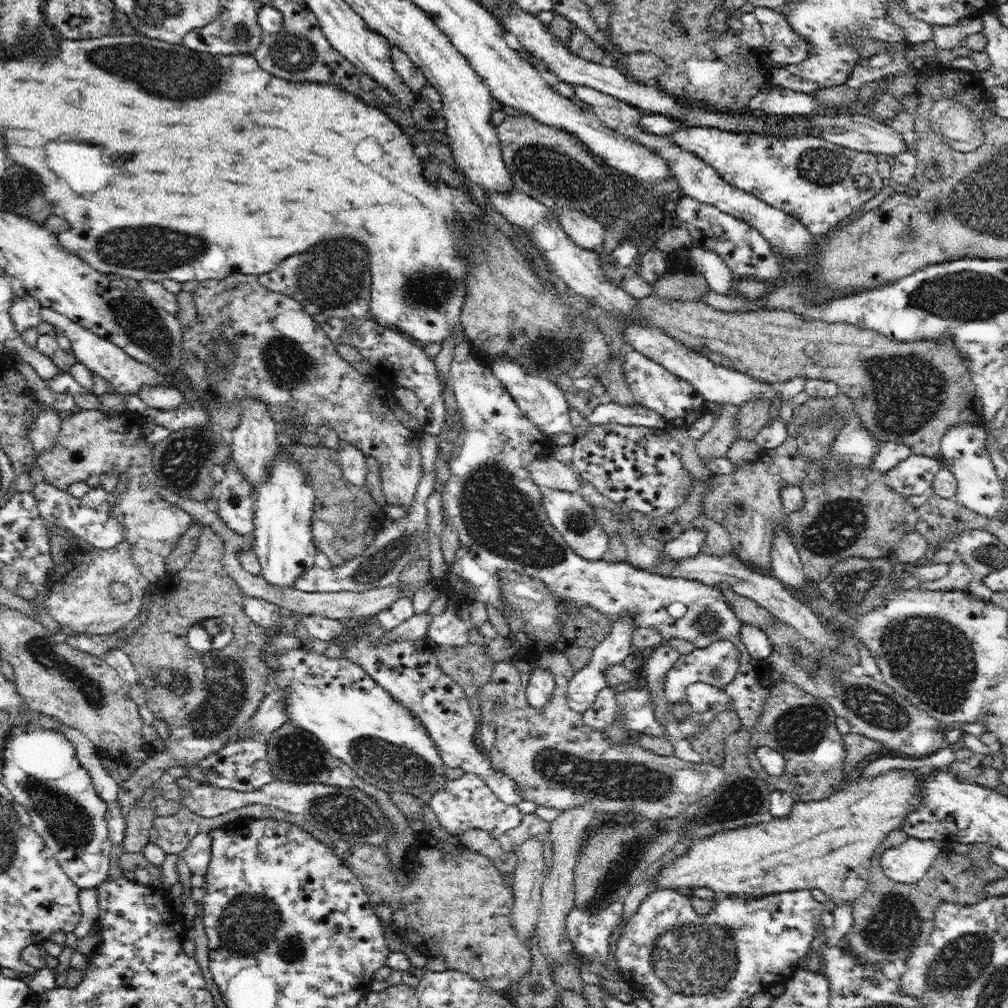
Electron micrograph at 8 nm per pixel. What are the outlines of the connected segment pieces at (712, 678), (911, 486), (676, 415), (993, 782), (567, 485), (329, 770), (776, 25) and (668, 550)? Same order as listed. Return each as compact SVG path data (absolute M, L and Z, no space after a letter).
M719 640L704 648L695 648L686 655L680 655L674 666L668 670L664 678L665 697L670 706L678 702L687 702L687 688L694 683L706 683L723 688L732 683L739 667L739 650L729 640Z
M912 455L885 472L885 485L906 497L930 492L934 476L941 468L941 460Z
M631 352L624 357L624 380L628 383L637 404L657 412L667 422L678 427L690 427L706 410L705 399L683 379L675 377L664 366L644 357L641 353Z
M959 745L955 749L955 758L944 768L933 768L932 771L940 769L950 769L956 773L956 777L963 782L980 783L981 786L1002 791L1003 784L1000 781L1000 771L1005 767L1005 756L998 751L994 754L990 752L985 755L970 751L969 748Z
M555 457L538 458L529 464L529 471L532 480L540 487L547 486L552 489L578 492L580 474L572 464L566 465Z
M290 721L285 722L276 729L266 741L268 762L272 765L274 778L285 782L342 784L342 786L353 786L362 788L368 786L360 779L353 769L344 761L340 762L334 758L323 742L314 733L292 725Z
M756 7L753 13L762 25L763 48L777 66L796 64L813 53L813 46L793 31L780 10Z
M688 527L678 538L665 542L661 548L659 562L680 562L684 558L696 556L702 542L705 542L706 533L703 530Z

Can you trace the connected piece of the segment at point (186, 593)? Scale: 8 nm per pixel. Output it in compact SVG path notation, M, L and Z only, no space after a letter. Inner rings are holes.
M203 526L198 537L198 544L193 550L188 564L177 573L173 574L173 586L162 588L162 600L152 600L147 619L136 627L136 630L121 647L128 655L135 667L135 679L145 690L147 701L145 704L155 714L157 719L162 719L169 728L169 738L164 750L155 752L150 758L136 767L130 778L119 784L117 802L126 816L136 801L165 777L164 771L172 766L196 765L200 759L220 750L242 728L248 725L252 716L256 714L261 700L265 697L264 686L271 674L268 665L263 661L263 650L267 642L267 631L256 624L244 611L243 598L240 587L227 576L223 569L221 556L227 547L209 527ZM206 618L220 618L232 628L233 638L221 650L213 649L207 653L200 653L192 649L186 640L186 634L190 627L198 621Z

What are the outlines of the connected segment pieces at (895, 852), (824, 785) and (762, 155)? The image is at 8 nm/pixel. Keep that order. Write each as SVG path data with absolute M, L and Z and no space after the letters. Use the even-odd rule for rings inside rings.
M908 836L900 846L892 848L881 858L881 868L893 881L906 883L919 881L931 868L932 862L946 848L936 841Z
M782 680L769 689L769 696L758 716L756 726L750 730L749 743L754 748L769 746L782 754L785 767L780 776L760 770L771 792L784 791L796 802L822 801L842 787L846 751L843 737L836 729L837 714L824 702L802 690L797 684Z
M698 126L698 127L686 127L684 129L678 129L676 132L670 133L667 136L673 144L687 150L688 152L693 152L698 158L701 158L706 164L709 164L712 169L714 169L720 178L723 178L728 184L734 185L736 188L747 192L748 194L753 194L757 196L762 202L782 210L791 216L798 219L805 227L808 227L810 233L816 236L826 237L832 233L836 228L839 228L843 223L848 222L861 213L860 208L864 206L864 202L868 202L870 198L876 196L884 187L882 177L878 175L877 164L878 155L871 152L860 152L857 150L852 150L844 146L838 146L832 144L830 141L826 141L819 136L808 136L807 134L798 134L798 136L774 136L773 134L736 134L731 132L722 131L719 128L710 128L709 126ZM860 174L867 174L870 177L871 184L866 190L861 190L856 184L856 180Z

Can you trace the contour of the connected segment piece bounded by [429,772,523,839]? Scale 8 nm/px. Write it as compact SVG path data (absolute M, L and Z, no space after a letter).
M465 772L460 778L450 780L445 790L432 797L429 805L438 816L440 825L448 834L457 837L470 829L480 829L497 839L506 830L517 828L523 817L516 805L508 805L499 800L486 782L474 773Z

